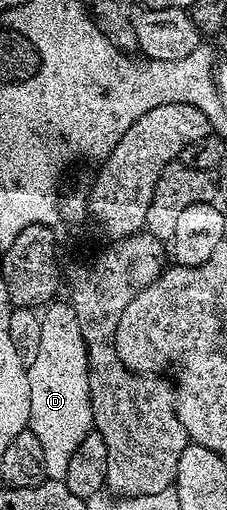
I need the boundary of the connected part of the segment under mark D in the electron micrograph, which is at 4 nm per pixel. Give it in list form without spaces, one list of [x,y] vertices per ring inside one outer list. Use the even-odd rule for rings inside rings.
[[[54,302],[40,313],[41,336],[35,362],[27,365],[31,382],[31,414],[29,428],[43,446],[45,475],[51,480],[64,481],[71,454],[88,432],[94,431],[89,393],[89,363],[87,346],[79,330],[72,303]]]

